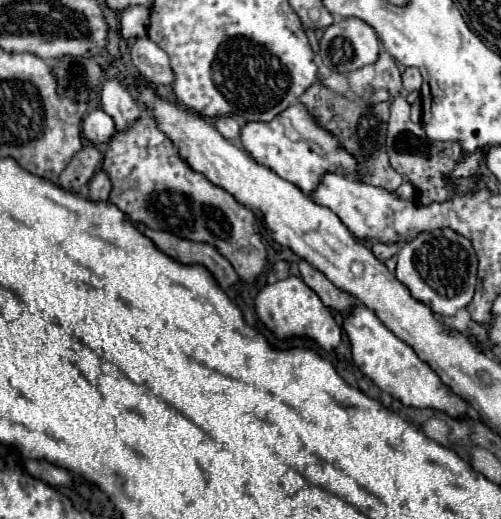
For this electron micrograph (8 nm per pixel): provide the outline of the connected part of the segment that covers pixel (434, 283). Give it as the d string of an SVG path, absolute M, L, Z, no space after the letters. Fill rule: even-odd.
M436 229L420 233L416 239L402 243L396 279L408 287L416 301L428 305L442 317L452 317L458 309L464 309L472 301L476 289L476 265L478 259L468 239L460 237L452 229Z

